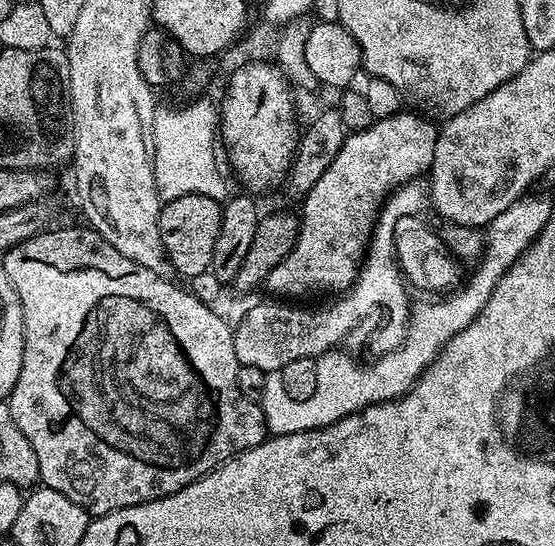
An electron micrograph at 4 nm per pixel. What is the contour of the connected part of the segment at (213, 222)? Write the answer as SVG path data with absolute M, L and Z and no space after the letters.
M185 194L176 200L166 201L159 209L161 242L167 261L183 278L190 278L208 271L213 258L213 246L217 246L217 234L221 230L223 204L205 194Z

